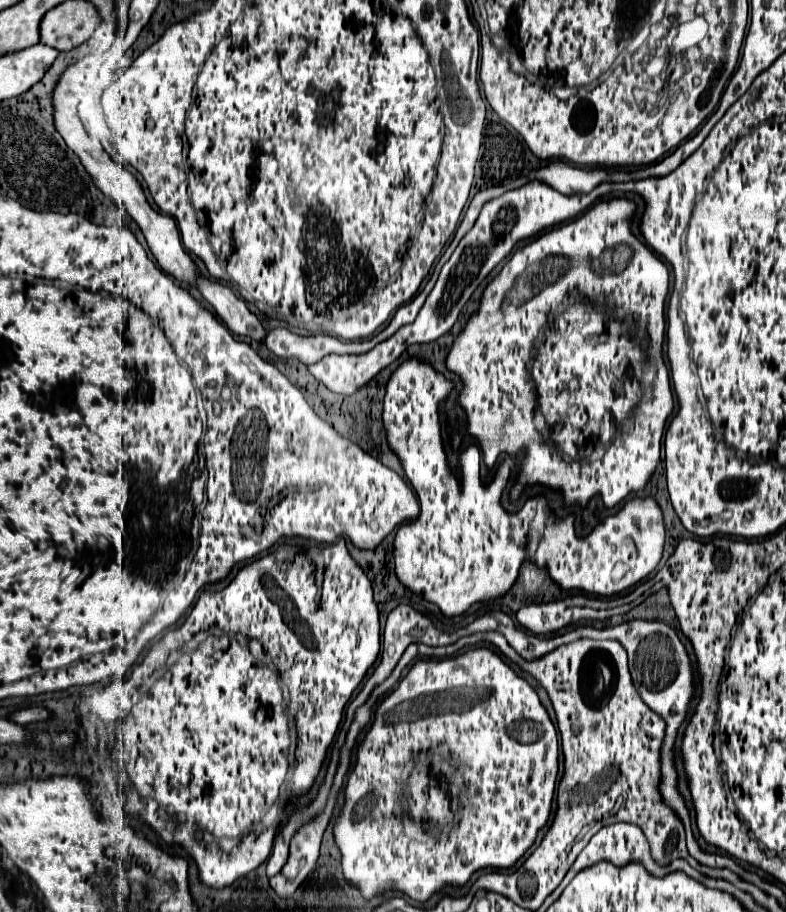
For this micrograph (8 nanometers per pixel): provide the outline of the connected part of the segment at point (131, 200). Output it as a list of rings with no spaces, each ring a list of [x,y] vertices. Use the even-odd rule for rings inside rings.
[[[79,59],[79,61],[71,63],[71,65],[63,71],[63,75],[57,79],[57,83],[55,83],[55,87],[53,87],[53,93],[51,93],[51,101],[53,101],[53,125],[55,125],[55,129],[61,133],[61,137],[63,137],[65,143],[69,145],[69,149],[73,149],[73,153],[79,155],[83,167],[85,167],[85,169],[89,171],[89,175],[93,177],[97,189],[99,189],[103,195],[113,197],[113,199],[115,199],[121,207],[125,207],[127,213],[137,221],[137,225],[141,227],[141,231],[143,231],[143,235],[145,235],[145,239],[147,239],[147,245],[149,245],[153,257],[157,259],[157,263],[161,265],[161,269],[167,271],[167,273],[171,273],[171,275],[177,277],[179,281],[195,283],[197,267],[195,267],[195,263],[191,261],[189,253],[185,253],[185,249],[183,249],[183,245],[181,245],[179,231],[177,231],[177,225],[175,225],[173,217],[161,215],[161,213],[157,213],[157,211],[149,205],[149,201],[147,201],[147,197],[145,197],[145,191],[143,191],[141,183],[137,181],[137,177],[135,177],[133,173],[129,173],[127,169],[123,169],[109,153],[105,153],[105,151],[101,151],[101,149],[97,147],[97,143],[89,137],[89,133],[85,131],[85,127],[83,127],[83,123],[81,123],[79,115],[77,115],[77,105],[79,105],[79,99],[81,99],[81,95],[83,95],[83,89],[89,89],[89,87],[95,83],[95,79],[99,77],[99,59],[97,59],[97,63],[91,63],[91,65],[95,65],[95,67],[93,67],[93,75],[95,75],[95,77],[89,77],[89,75],[85,77],[85,75],[83,75],[83,59]]]

